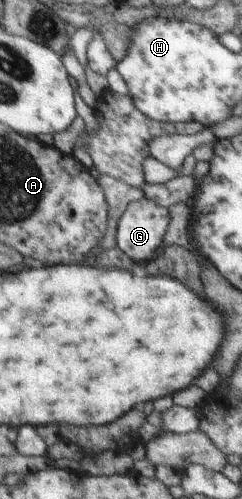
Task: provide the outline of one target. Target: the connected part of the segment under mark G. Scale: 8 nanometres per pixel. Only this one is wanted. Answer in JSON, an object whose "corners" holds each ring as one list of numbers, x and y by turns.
{"corners":[[146,197,140,201,129,203,117,223,117,246,135,262,143,261,148,263,158,253,169,221,168,208,160,207]]}

